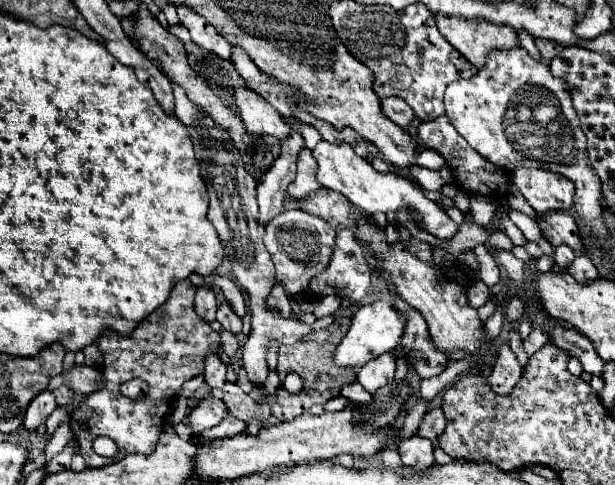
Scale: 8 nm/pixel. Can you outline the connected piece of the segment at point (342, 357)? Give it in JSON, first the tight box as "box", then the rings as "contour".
{"box":[334,300,406,368],"contour":[[[374,300],[370,304],[360,306],[352,316],[352,324],[350,324],[346,336],[336,346],[336,352],[334,352],[336,366],[360,368],[366,362],[370,362],[372,358],[378,358],[380,354],[398,348],[400,336],[404,332],[404,324],[406,324],[404,318],[398,314],[398,310],[388,300]]]}

